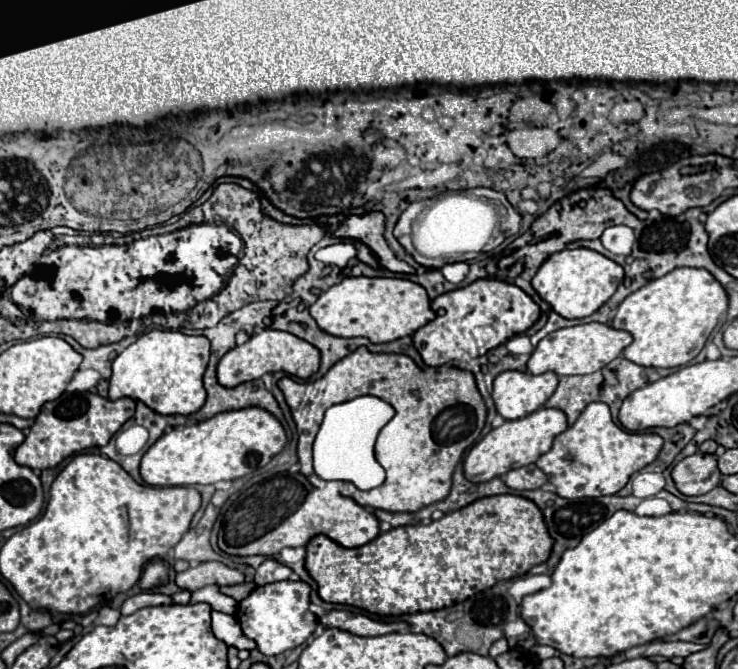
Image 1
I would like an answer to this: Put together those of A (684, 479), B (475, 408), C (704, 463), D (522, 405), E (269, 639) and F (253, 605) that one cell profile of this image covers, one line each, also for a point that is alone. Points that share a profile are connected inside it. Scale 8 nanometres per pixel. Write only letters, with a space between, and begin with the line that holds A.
A C
B
D
E F

